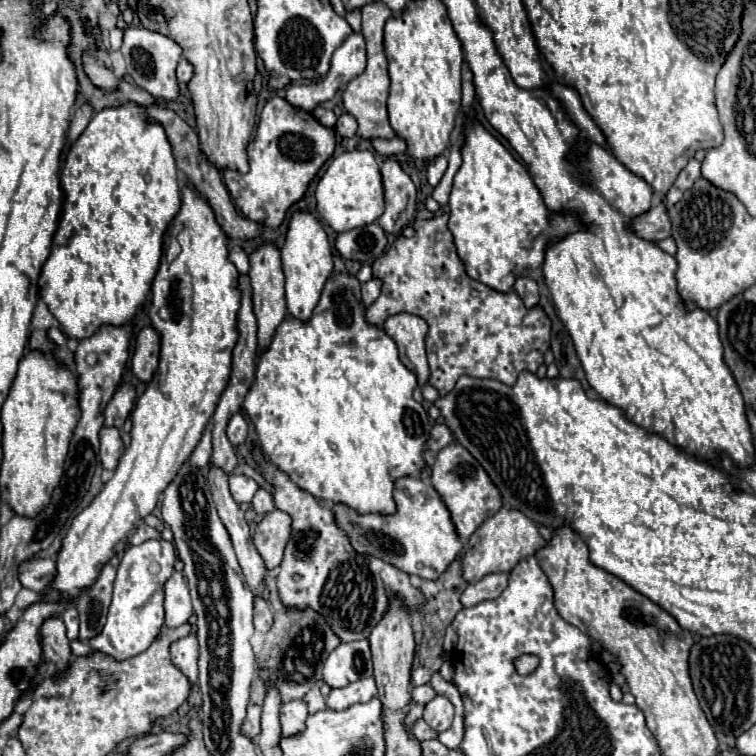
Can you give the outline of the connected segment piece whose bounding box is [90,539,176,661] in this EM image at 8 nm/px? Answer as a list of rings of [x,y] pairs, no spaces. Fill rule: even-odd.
[[[148,539],[142,545],[129,546],[118,565],[114,595],[108,609],[108,621],[102,633],[90,641],[94,651],[106,653],[116,661],[130,659],[146,651],[164,625],[164,585],[174,573],[176,549],[164,539]]]

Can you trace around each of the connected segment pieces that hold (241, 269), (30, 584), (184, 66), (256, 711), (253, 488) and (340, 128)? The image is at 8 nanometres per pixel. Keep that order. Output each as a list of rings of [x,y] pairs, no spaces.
[[[239,246],[230,249],[229,259],[234,263],[239,273],[247,274],[249,272],[250,264],[248,257]]]
[[[28,559],[18,567],[18,579],[32,591],[48,591],[52,577],[56,575],[56,563],[52,559]]]
[[[180,61],[176,67],[176,79],[178,83],[188,83],[192,79],[192,65],[188,65],[188,61]]]
[[[250,705],[248,707],[248,713],[246,713],[246,719],[244,719],[242,727],[240,727],[242,733],[246,737],[250,737],[250,739],[254,739],[254,737],[260,735],[260,711],[262,711],[262,707]]]
[[[232,475],[230,477],[230,493],[232,493],[236,503],[252,501],[252,497],[256,495],[258,489],[260,489],[258,483],[252,481],[250,477],[244,477],[244,475]]]
[[[344,113],[336,121],[336,133],[342,137],[354,137],[356,135],[356,119],[350,113]]]

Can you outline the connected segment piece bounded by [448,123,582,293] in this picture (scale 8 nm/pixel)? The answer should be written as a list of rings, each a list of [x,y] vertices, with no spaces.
[[[470,123],[464,131],[464,147],[462,147],[462,167],[454,177],[454,185],[450,191],[450,221],[448,227],[454,235],[454,245],[458,257],[462,259],[466,273],[502,293],[508,293],[516,279],[524,275],[526,269],[538,269],[544,261],[546,247],[568,235],[576,229],[582,229],[580,221],[572,215],[550,213],[536,189],[530,173],[522,163],[518,163],[512,153],[494,137],[490,135],[480,123]]]

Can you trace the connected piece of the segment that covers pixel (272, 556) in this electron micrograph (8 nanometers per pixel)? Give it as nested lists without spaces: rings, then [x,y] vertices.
[[[274,509],[258,523],[254,531],[254,545],[268,571],[278,567],[282,561],[282,553],[290,537],[290,523],[292,519],[288,517],[288,513]]]

